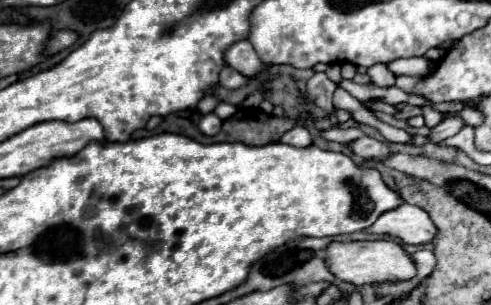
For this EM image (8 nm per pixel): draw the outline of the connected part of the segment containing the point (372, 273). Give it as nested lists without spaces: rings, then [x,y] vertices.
[[[332,241],[326,247],[326,263],[328,269],[342,281],[348,281],[352,285],[364,285],[364,283],[384,283],[384,281],[402,281],[410,279],[416,273],[416,267],[410,259],[410,255],[394,241],[348,241],[338,243]]]

